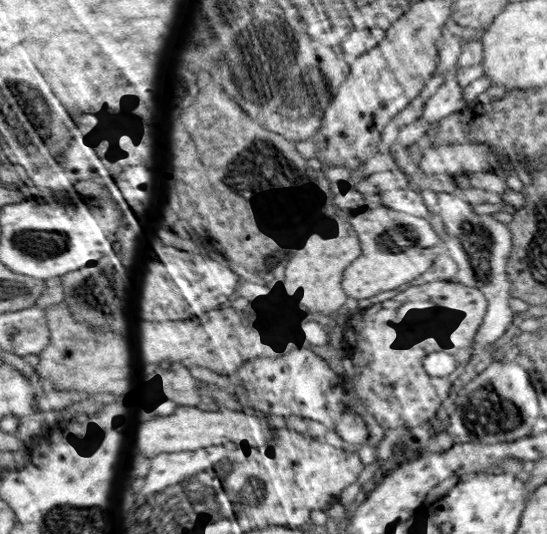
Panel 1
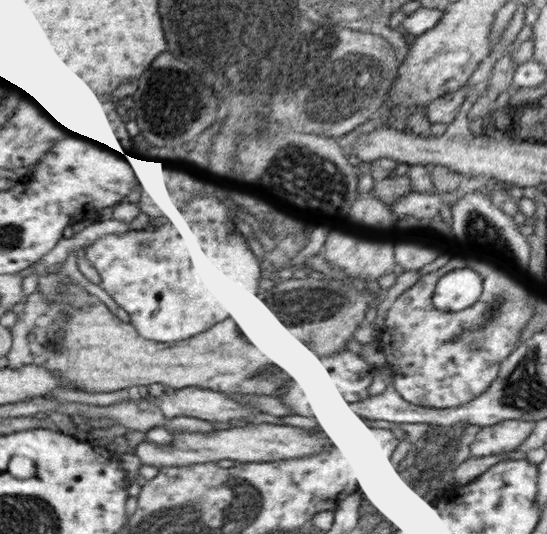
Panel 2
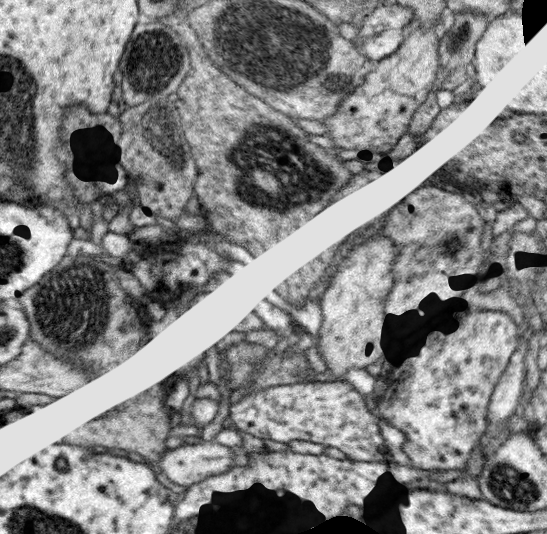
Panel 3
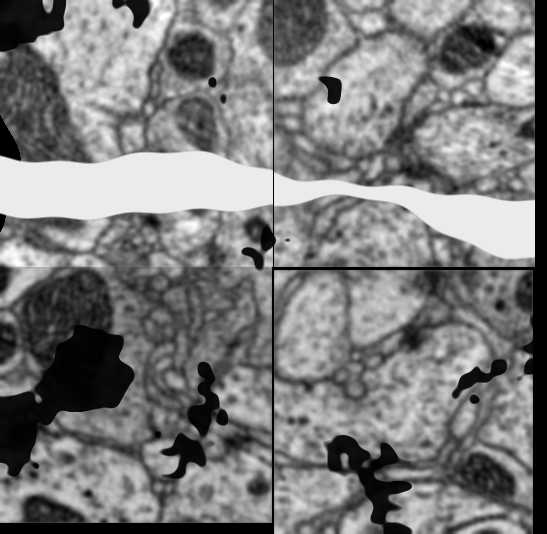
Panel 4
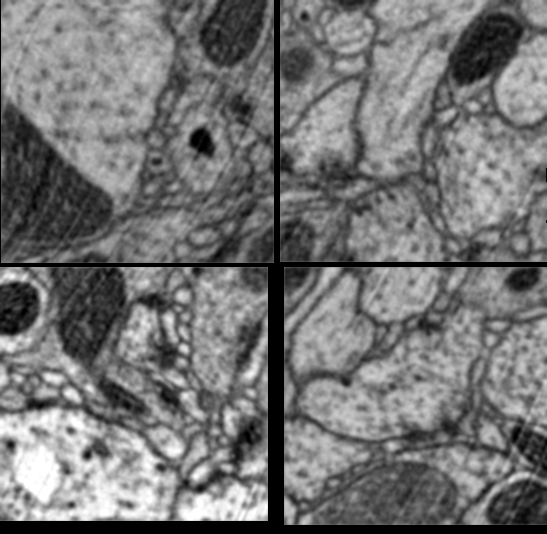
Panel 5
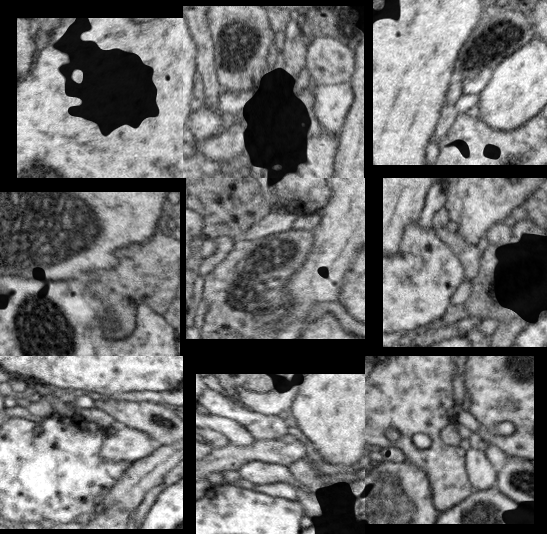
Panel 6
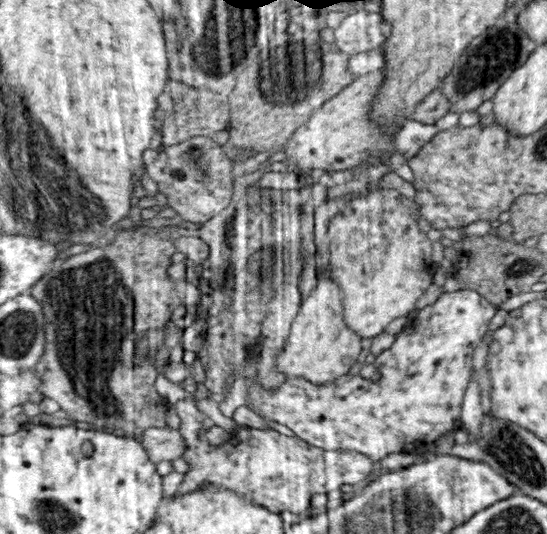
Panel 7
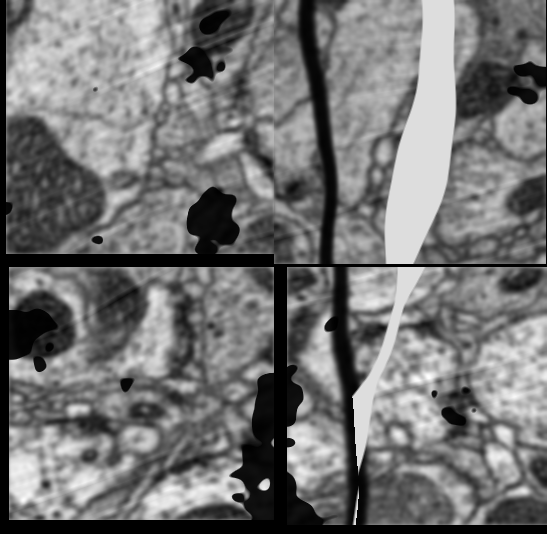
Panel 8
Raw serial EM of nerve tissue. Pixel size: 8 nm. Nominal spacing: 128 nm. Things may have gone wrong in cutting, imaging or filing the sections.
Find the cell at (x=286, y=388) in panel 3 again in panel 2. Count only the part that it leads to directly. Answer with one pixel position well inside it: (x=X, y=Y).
(x=342, y=376)

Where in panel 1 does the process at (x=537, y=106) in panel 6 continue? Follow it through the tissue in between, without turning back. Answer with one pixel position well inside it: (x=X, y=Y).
(x=534, y=39)

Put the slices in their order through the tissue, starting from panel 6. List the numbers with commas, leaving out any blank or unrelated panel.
6, 8, 5, 7, 4, 3, 1, 2

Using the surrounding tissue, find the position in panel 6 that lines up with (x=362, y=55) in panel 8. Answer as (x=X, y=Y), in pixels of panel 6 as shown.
(x=394, y=51)

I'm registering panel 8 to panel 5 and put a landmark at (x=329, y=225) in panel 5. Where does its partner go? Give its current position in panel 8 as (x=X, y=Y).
(x=307, y=231)

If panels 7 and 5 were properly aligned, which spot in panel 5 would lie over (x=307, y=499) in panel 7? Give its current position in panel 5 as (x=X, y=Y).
(x=323, y=487)

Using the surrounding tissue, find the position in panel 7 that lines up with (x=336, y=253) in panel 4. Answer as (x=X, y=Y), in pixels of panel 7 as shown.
(x=346, y=245)

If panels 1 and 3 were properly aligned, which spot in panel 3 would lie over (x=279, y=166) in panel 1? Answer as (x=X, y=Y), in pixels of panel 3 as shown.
(x=296, y=139)

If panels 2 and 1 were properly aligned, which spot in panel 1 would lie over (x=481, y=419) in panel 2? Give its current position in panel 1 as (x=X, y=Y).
(x=443, y=437)

